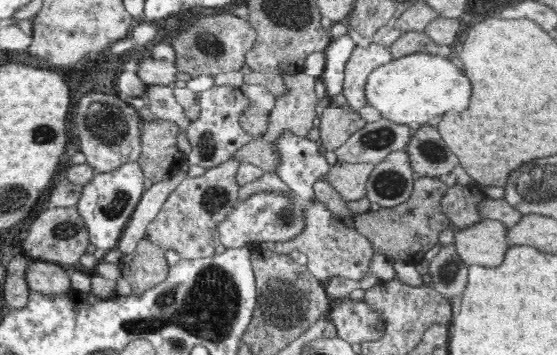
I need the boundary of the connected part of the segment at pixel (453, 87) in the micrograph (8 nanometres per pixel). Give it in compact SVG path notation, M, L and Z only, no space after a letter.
M425 53L408 54L398 60L388 61L388 64L381 64L367 74L363 86L363 96L366 96L368 104L376 108L382 119L390 120L397 124L420 124L427 125L436 122L446 111L463 111L467 107L471 95L471 84L466 80L461 70L456 70L456 64L450 64L448 58L439 55Z

